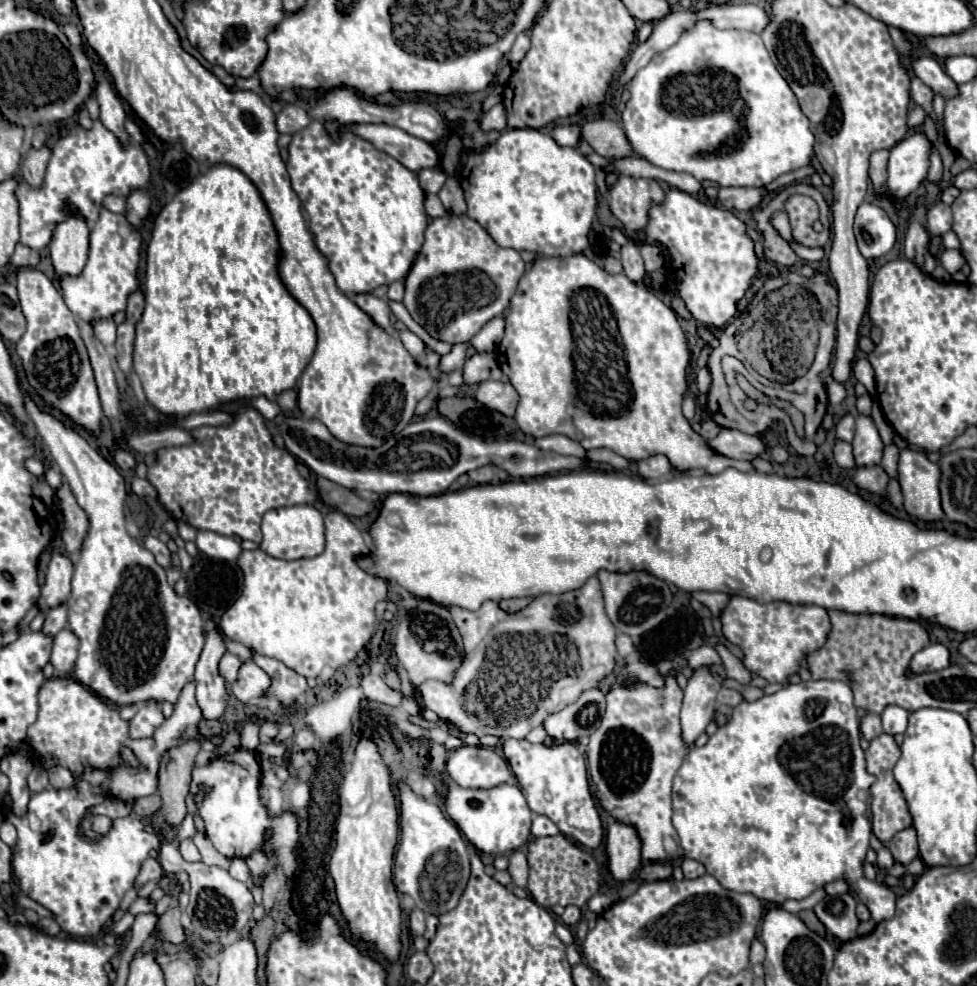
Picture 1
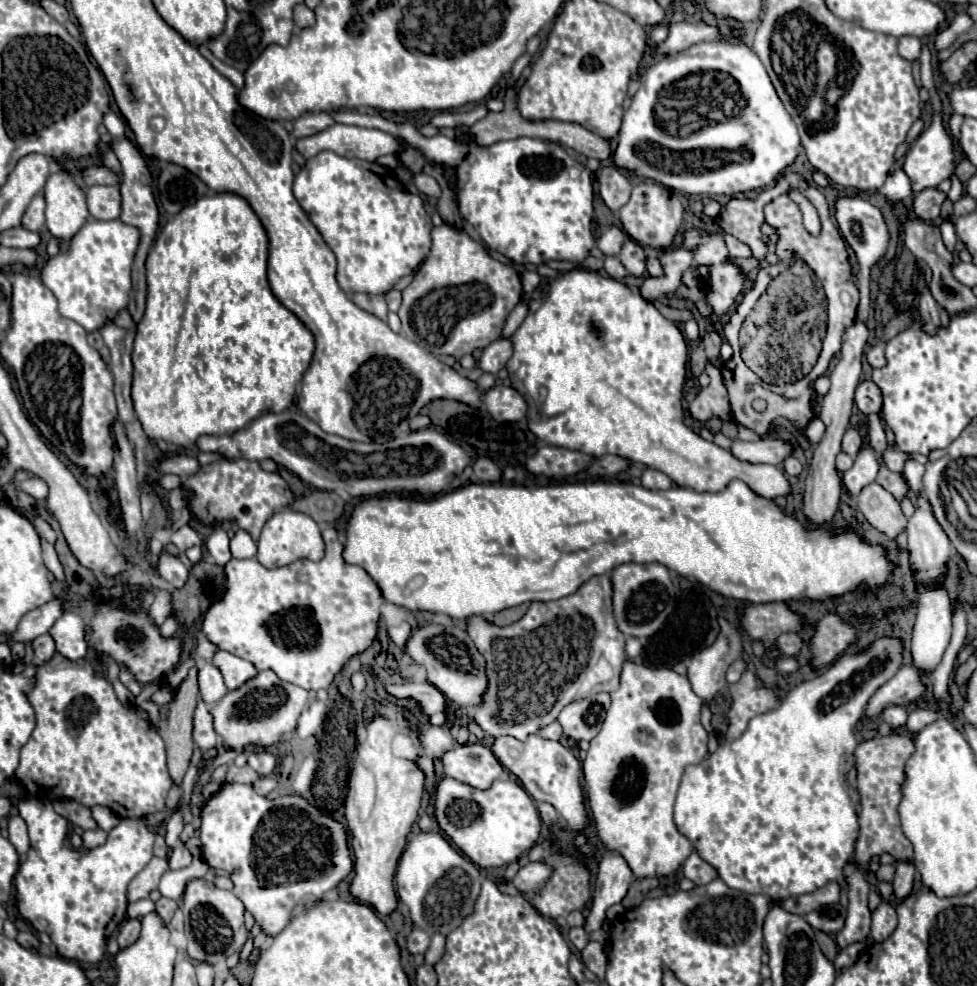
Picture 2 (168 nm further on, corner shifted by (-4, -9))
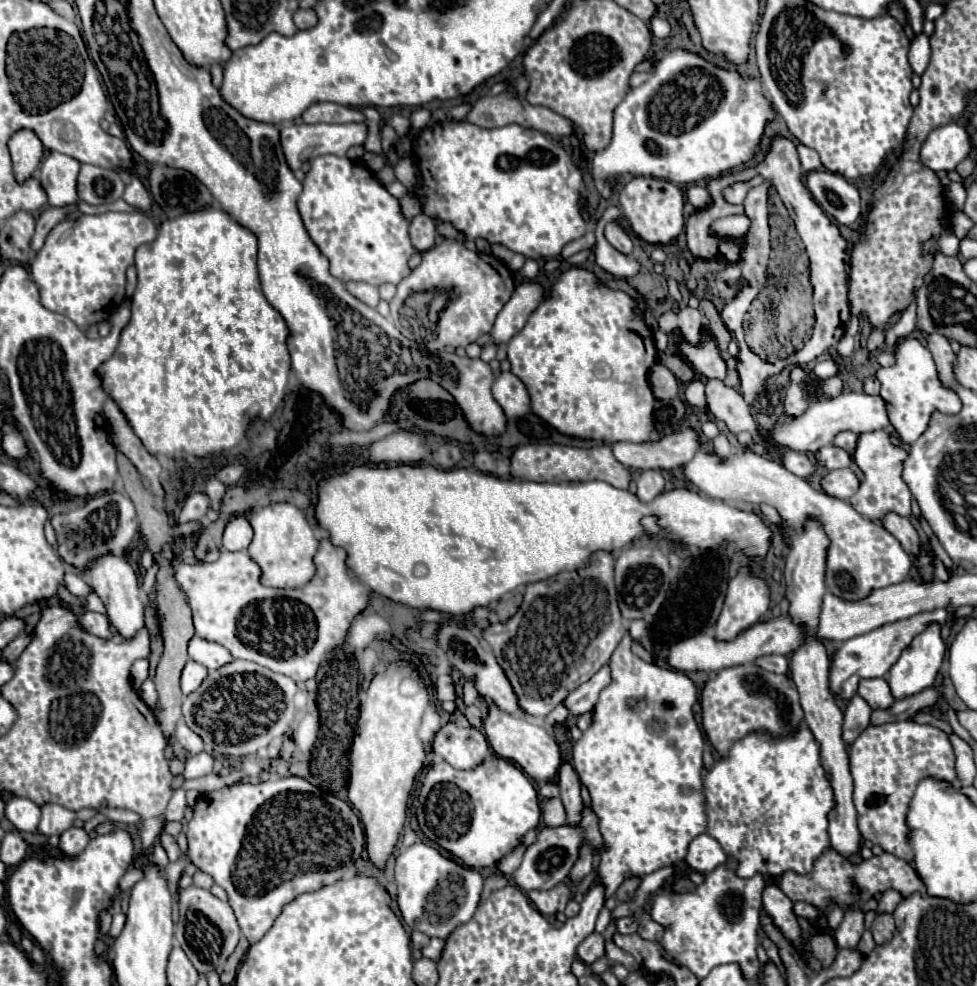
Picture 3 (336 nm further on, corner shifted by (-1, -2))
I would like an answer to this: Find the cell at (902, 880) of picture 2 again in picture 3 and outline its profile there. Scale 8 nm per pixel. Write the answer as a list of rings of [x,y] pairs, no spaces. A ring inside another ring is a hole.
[[[887,889],[887,891],[883,893],[883,897],[879,899],[879,911],[893,913],[895,907],[897,907],[897,903],[899,903],[901,899],[903,899],[903,895],[901,895],[899,891],[895,891],[895,889]]]

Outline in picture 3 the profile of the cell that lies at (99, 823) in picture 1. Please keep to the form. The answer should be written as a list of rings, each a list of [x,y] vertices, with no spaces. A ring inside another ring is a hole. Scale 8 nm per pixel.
[[[71,827],[67,831],[61,833],[61,841],[59,841],[59,849],[67,855],[67,857],[73,857],[77,853],[81,853],[89,843],[89,835],[85,829],[79,829],[79,827]]]

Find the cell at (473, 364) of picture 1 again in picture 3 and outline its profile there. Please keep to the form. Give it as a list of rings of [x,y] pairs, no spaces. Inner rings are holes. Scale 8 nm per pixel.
[[[531,281],[521,283],[521,285],[517,283],[513,297],[505,305],[505,309],[497,315],[497,321],[491,329],[491,343],[507,345],[509,339],[523,329],[527,317],[539,305],[541,297],[543,297],[541,285],[531,283]]]

